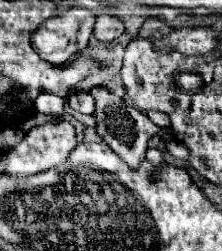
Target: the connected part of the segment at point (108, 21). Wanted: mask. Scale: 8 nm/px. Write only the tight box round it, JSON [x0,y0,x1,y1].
[95,16,125,42]

